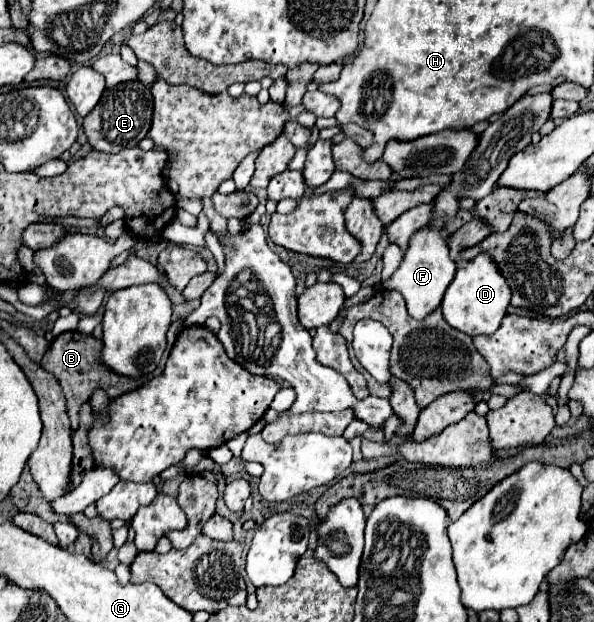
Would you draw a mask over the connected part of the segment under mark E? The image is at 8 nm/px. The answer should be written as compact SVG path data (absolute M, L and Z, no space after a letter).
M138 79L106 89L96 109L92 109L92 113L84 119L82 127L88 143L92 145L92 149L104 153L118 153L126 147L138 145L148 135L148 129L152 125L152 109L152 93Z

